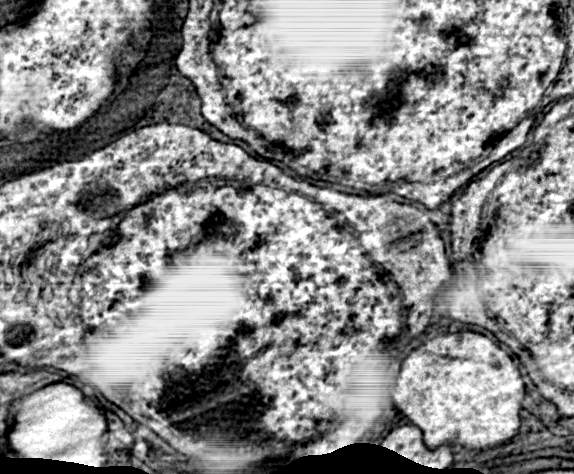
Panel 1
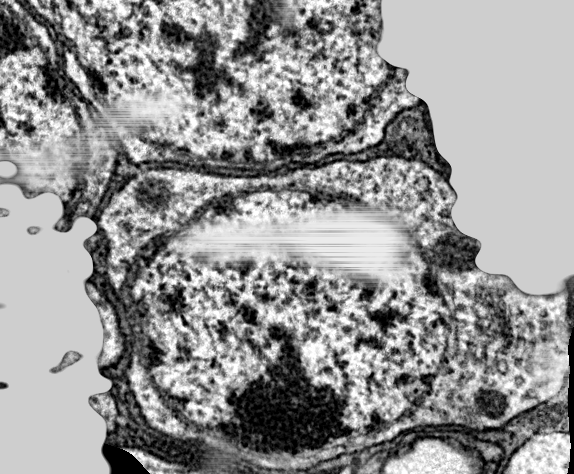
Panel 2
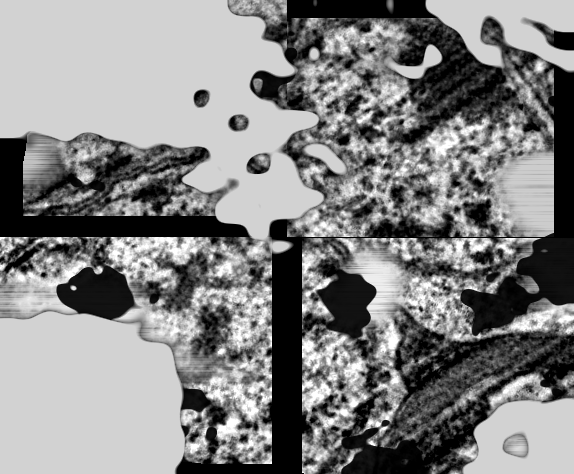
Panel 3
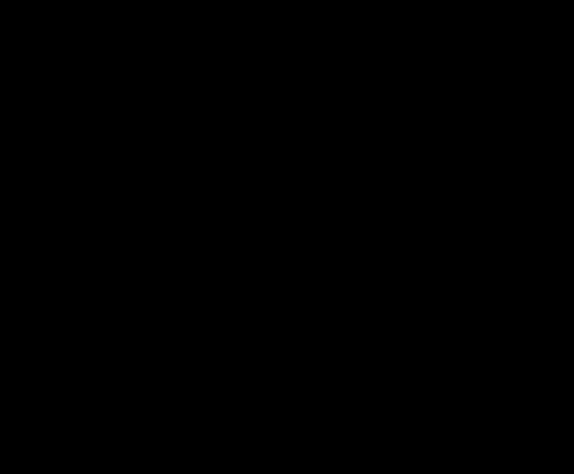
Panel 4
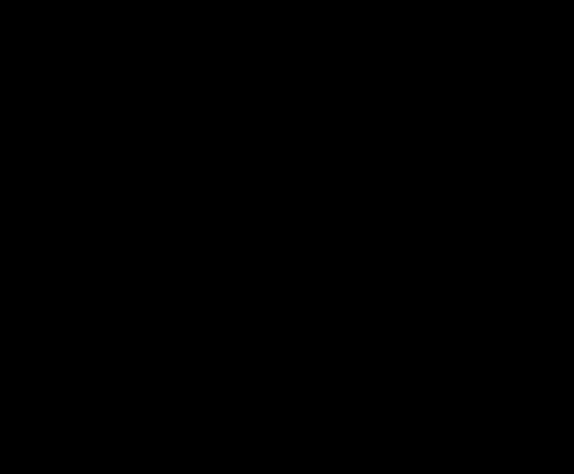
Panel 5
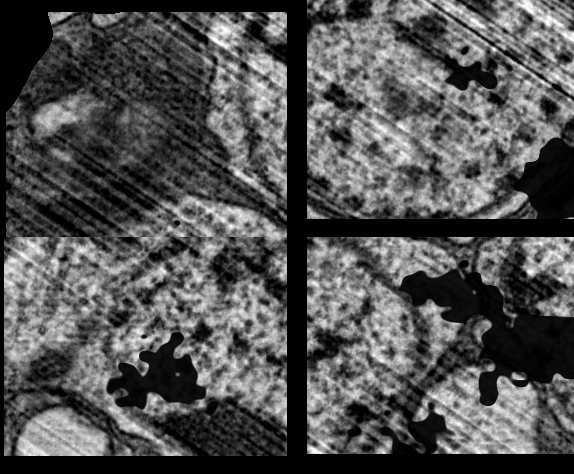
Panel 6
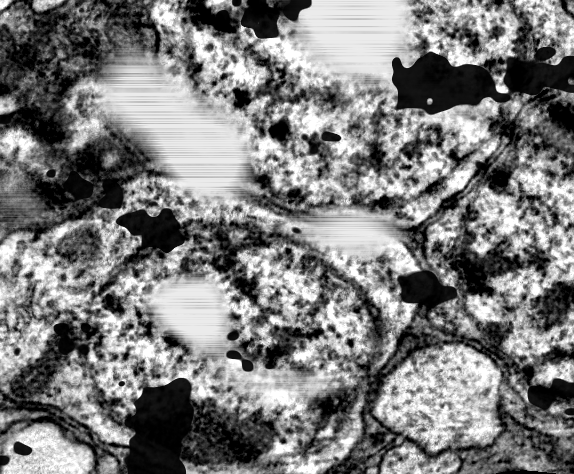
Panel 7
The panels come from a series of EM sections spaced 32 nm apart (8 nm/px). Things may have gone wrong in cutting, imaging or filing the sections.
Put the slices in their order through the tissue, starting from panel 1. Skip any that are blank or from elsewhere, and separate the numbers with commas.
1, 2, 3, 6, 7

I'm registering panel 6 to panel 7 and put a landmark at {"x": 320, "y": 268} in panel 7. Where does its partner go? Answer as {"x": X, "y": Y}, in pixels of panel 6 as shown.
{"x": 369, "y": 275}

